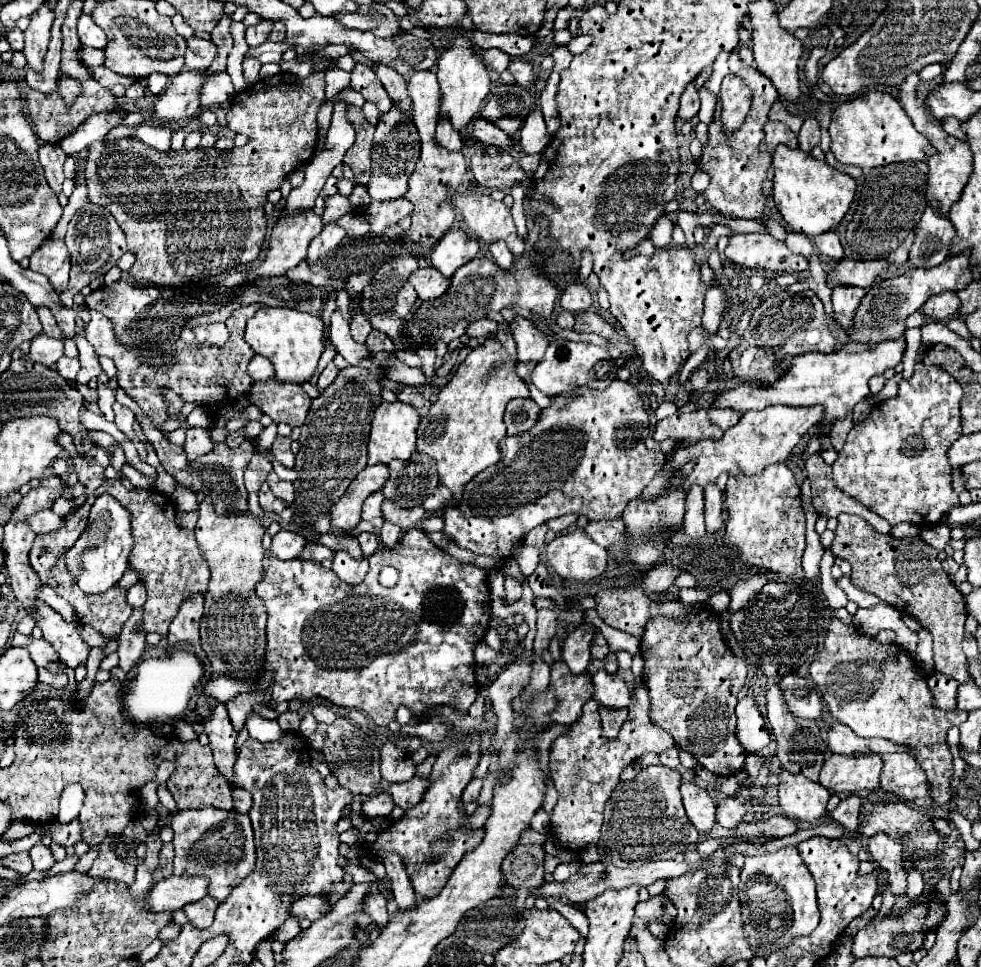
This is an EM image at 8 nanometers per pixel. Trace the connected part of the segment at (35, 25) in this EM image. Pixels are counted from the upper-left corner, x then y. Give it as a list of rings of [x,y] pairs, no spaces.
[[[43,5],[39,11],[35,11],[25,31],[23,55],[27,59],[27,65],[33,71],[41,71],[43,67],[43,59],[45,59],[47,43],[49,43],[49,29],[51,29],[53,19],[55,19],[55,13],[47,5]]]

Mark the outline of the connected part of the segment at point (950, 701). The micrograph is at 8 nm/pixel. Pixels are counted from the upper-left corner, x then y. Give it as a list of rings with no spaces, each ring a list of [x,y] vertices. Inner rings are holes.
[[[933,673],[929,677],[929,689],[935,697],[935,705],[939,709],[955,709],[957,705],[957,687],[959,683],[955,679],[949,679],[947,675],[941,673]]]

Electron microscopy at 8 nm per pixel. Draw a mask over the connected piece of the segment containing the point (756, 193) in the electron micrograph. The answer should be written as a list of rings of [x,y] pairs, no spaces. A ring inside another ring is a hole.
[[[735,51],[717,55],[717,59],[713,63],[713,73],[705,81],[705,87],[711,93],[719,93],[721,81],[729,73],[741,75],[745,79],[745,83],[751,87],[751,91],[753,91],[751,111],[745,117],[741,129],[737,129],[733,137],[727,137],[721,127],[721,105],[718,103],[715,109],[715,119],[709,125],[709,141],[707,141],[707,145],[703,145],[703,155],[695,165],[697,165],[697,169],[709,173],[711,183],[705,191],[705,197],[719,213],[729,215],[729,217],[743,217],[743,219],[759,221],[765,217],[765,201],[767,201],[767,197],[761,193],[761,185],[763,185],[763,179],[765,179],[769,163],[771,163],[771,155],[759,151],[759,143],[763,139],[763,125],[767,123],[767,113],[769,113],[771,105],[779,99],[779,93],[773,87],[773,83],[769,83],[769,79],[765,79],[765,75],[761,75],[757,71],[757,67],[743,65],[739,53],[735,53]]]

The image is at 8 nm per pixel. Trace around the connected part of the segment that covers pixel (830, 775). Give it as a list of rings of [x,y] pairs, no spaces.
[[[831,755],[825,759],[819,783],[831,793],[853,793],[859,789],[877,789],[881,775],[879,755]]]

